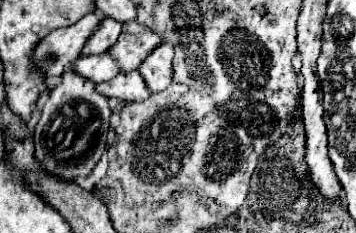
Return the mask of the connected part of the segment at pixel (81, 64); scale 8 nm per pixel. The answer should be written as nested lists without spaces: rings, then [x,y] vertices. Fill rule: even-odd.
[[[90,54],[90,56],[80,56],[70,64],[70,70],[76,72],[82,78],[88,78],[90,82],[106,82],[110,80],[120,68],[108,54]]]

